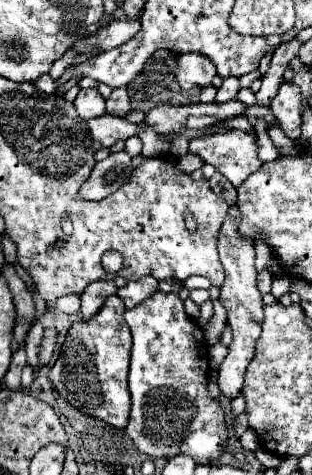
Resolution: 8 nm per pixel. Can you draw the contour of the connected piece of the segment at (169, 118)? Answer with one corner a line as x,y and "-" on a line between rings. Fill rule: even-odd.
231,99
229,103
197,103
197,105
159,105
153,107
141,125
153,127
157,133
167,135
181,127
205,129
225,119
243,115
245,103

